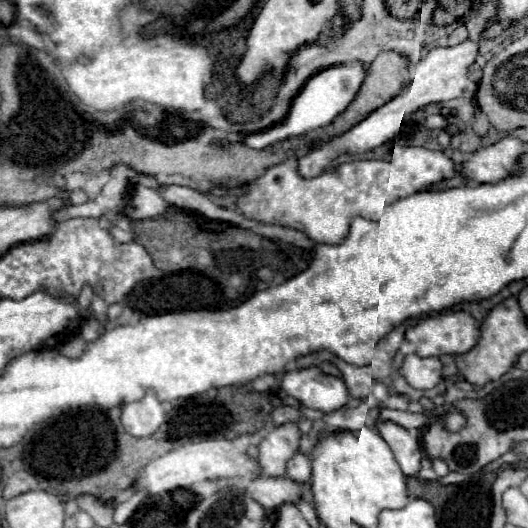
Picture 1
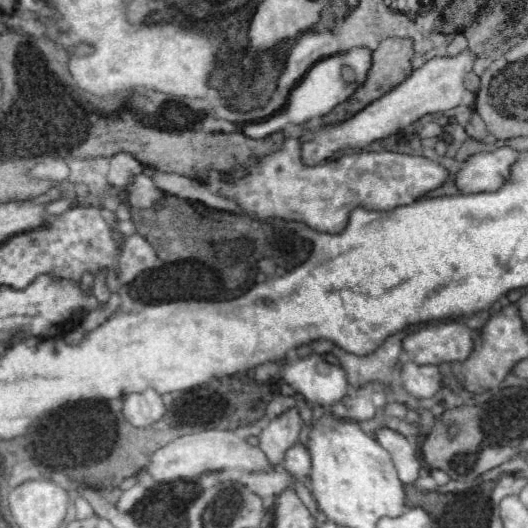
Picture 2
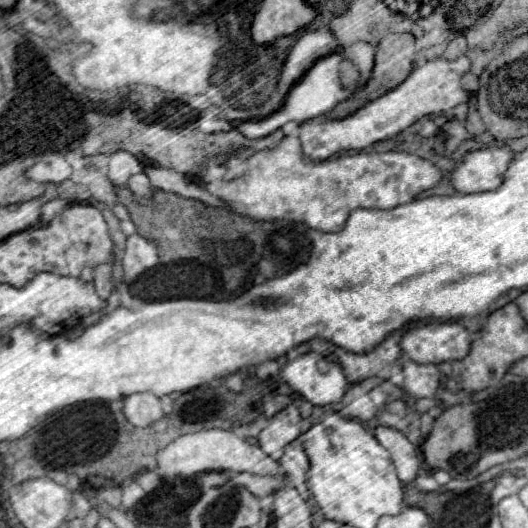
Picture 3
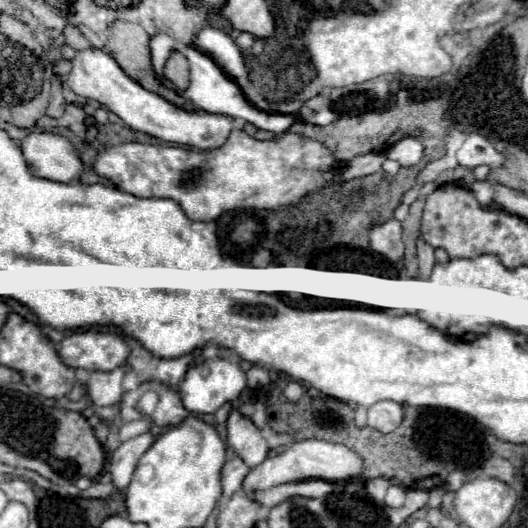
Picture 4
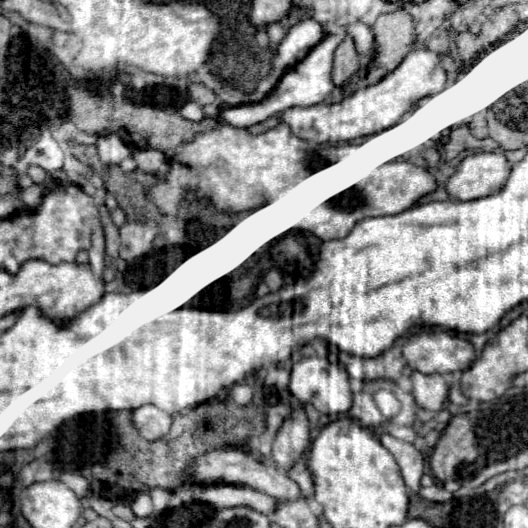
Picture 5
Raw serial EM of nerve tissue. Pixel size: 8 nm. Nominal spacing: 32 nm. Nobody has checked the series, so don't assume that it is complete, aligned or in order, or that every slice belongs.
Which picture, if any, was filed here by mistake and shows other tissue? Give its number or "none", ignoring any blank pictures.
none

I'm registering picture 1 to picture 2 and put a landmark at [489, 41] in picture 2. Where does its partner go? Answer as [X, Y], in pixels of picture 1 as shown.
[490, 32]

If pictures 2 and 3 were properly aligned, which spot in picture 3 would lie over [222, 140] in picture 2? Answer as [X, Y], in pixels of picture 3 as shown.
[222, 140]

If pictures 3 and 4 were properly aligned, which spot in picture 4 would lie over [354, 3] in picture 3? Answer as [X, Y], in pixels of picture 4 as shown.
[173, 1]

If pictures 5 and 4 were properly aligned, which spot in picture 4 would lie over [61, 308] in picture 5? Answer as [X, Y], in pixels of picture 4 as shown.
[462, 323]

